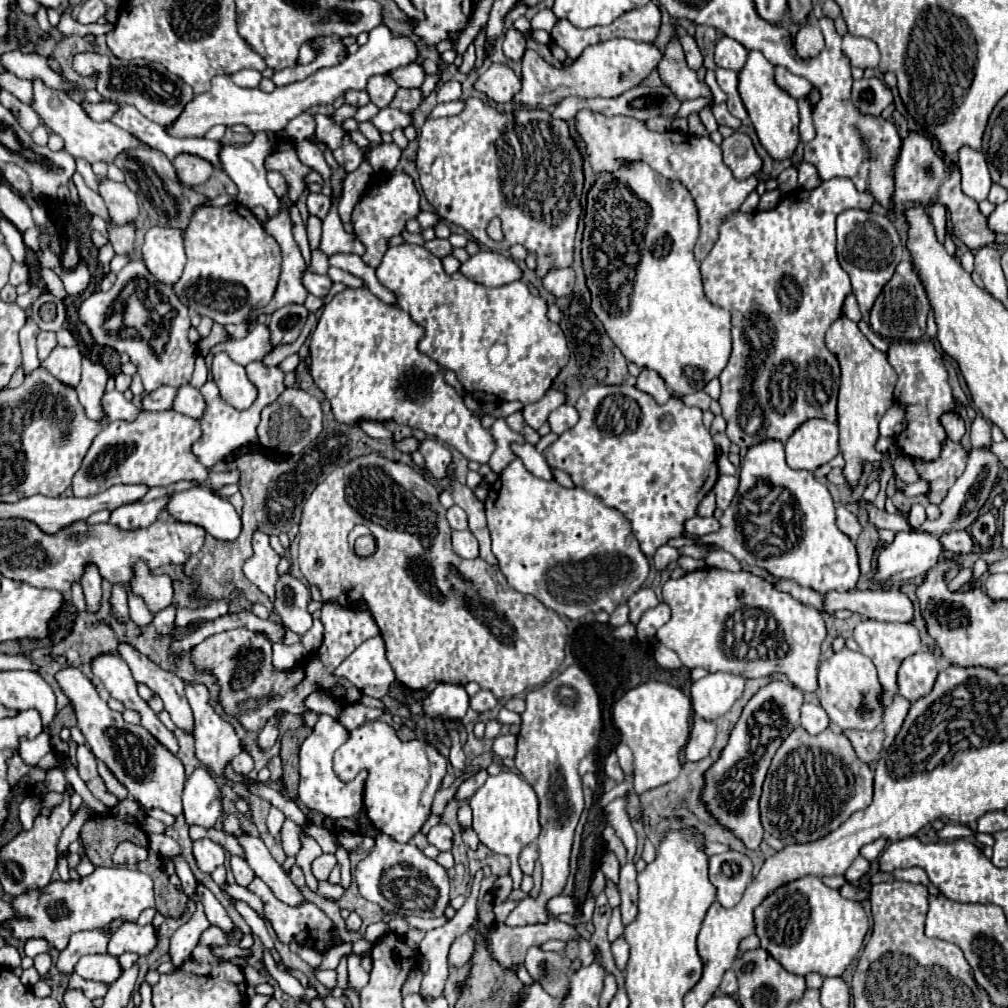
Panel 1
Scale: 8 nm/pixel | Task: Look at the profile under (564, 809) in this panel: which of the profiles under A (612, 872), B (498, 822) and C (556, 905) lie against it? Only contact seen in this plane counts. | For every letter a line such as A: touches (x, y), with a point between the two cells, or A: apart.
A: apart
B: touches (537, 798)
C: touches (547, 902)

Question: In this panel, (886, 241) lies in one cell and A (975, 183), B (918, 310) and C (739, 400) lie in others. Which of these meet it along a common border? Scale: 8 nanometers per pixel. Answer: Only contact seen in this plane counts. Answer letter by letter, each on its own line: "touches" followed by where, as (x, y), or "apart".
A: apart
B: touches (884, 285)
C: touches (844, 271)

